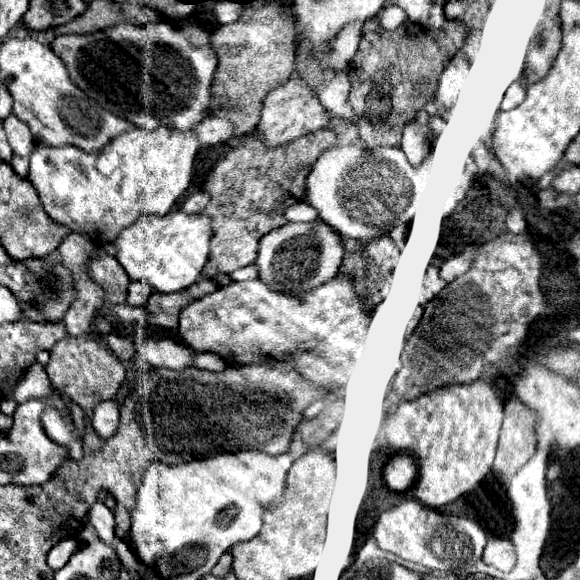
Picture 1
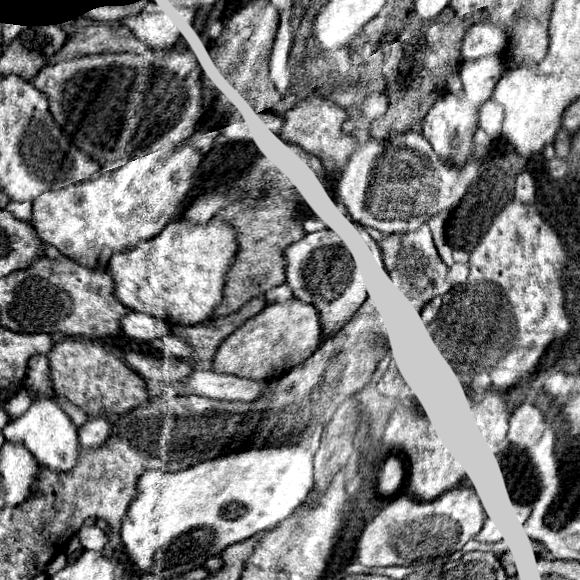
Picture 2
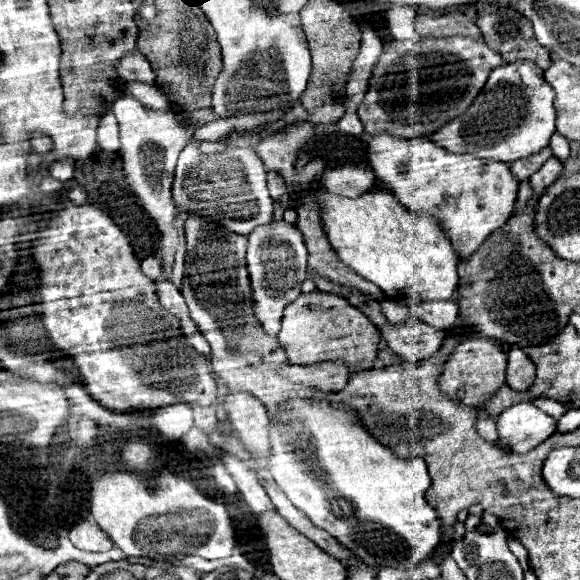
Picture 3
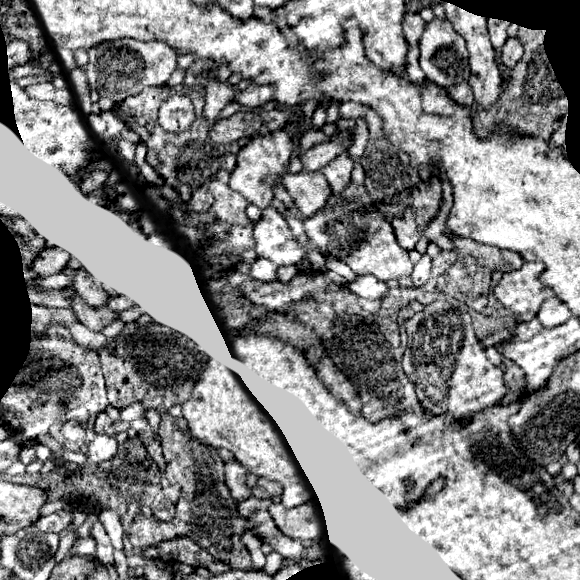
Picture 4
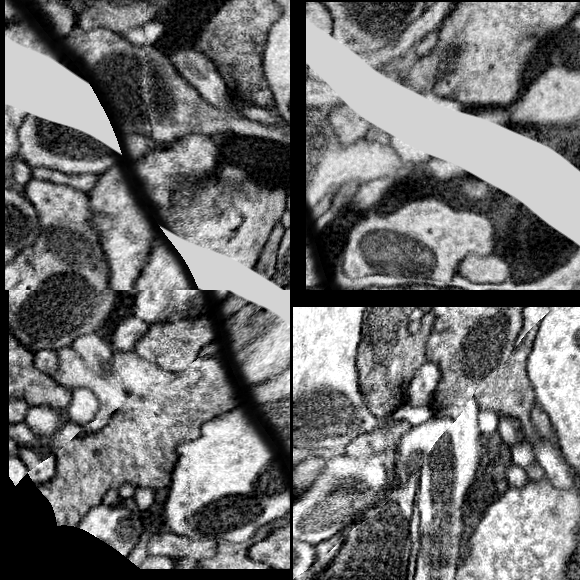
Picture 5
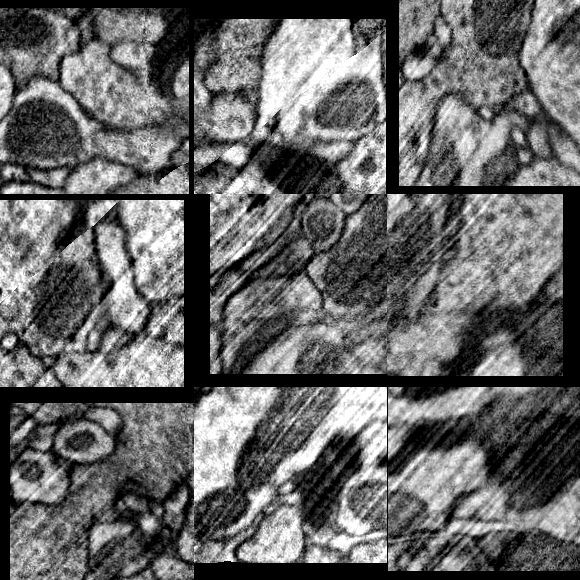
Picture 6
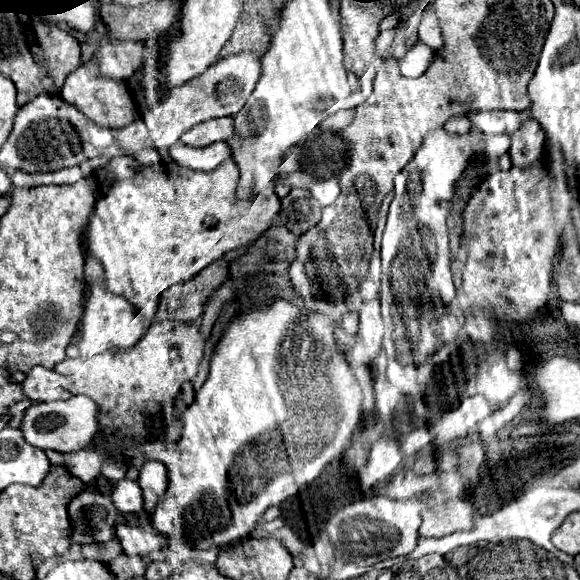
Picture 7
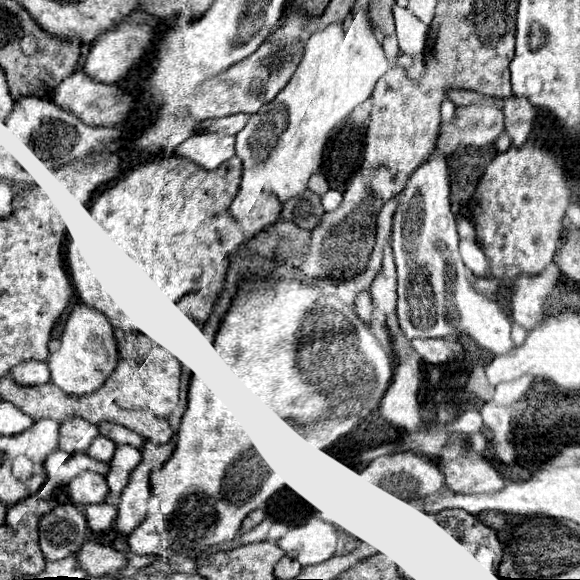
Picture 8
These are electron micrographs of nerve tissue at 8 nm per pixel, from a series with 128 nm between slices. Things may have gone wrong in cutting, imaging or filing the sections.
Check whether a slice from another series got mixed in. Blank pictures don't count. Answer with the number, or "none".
4

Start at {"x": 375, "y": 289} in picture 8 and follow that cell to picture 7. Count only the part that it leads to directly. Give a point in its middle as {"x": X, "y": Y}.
{"x": 369, "y": 341}

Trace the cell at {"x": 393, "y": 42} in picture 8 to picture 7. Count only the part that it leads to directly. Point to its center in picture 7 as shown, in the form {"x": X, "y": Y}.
{"x": 496, "y": 17}

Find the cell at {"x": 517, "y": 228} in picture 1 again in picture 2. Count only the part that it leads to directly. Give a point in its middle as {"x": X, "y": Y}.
{"x": 524, "y": 189}

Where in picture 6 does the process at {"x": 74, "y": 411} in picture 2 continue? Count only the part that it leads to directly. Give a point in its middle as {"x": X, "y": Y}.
{"x": 18, "y": 378}

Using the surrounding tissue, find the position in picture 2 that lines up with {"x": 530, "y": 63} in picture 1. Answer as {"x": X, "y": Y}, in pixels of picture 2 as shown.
{"x": 531, "y": 21}

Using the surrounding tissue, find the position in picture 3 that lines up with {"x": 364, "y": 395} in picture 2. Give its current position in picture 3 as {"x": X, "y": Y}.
{"x": 229, "y": 407}

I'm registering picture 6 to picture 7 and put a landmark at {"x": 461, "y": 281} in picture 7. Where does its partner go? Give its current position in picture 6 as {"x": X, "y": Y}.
{"x": 459, "y": 267}

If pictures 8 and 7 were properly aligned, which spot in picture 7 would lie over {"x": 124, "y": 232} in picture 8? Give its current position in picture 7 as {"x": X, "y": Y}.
{"x": 123, "y": 232}

